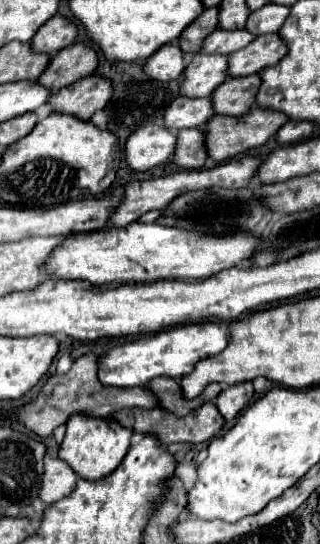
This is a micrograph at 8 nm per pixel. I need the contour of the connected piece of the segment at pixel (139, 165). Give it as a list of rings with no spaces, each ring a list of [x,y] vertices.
[[[144,126],[126,140],[126,166],[134,172],[146,172],[174,154],[176,136],[164,126]]]

